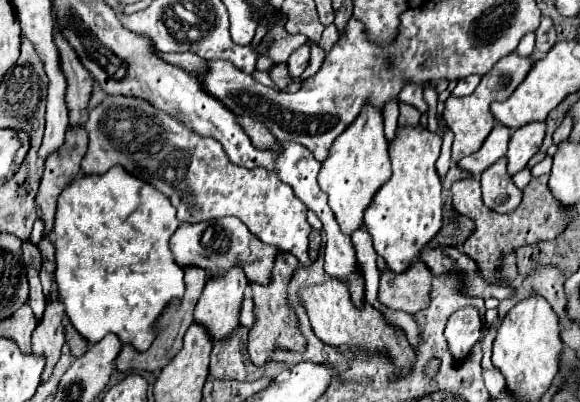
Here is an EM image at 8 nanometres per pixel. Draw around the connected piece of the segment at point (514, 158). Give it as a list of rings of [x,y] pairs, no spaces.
[[[528,123],[512,133],[506,153],[508,175],[516,175],[538,153],[544,139],[544,131],[546,131],[546,123]]]

